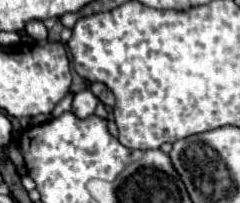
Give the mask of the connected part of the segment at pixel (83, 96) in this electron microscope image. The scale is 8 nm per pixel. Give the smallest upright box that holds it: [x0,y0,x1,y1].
[72,89,98,119]

